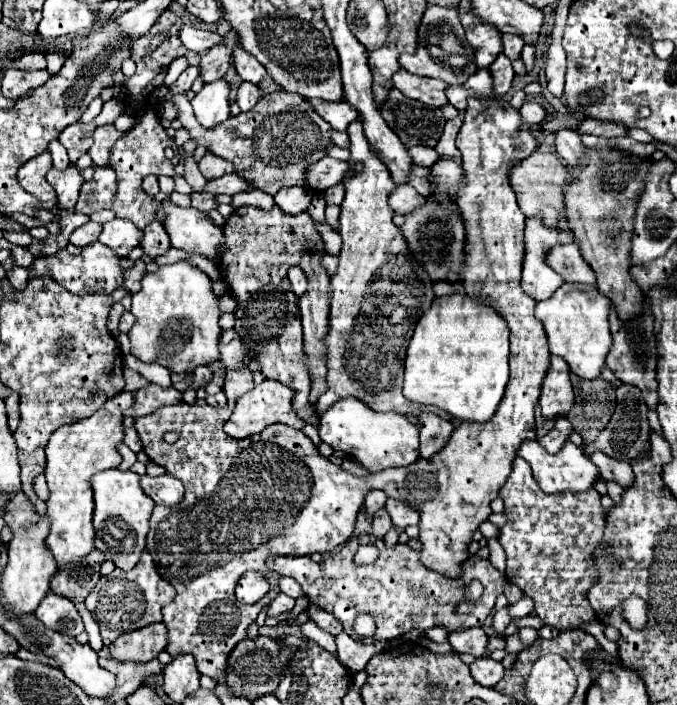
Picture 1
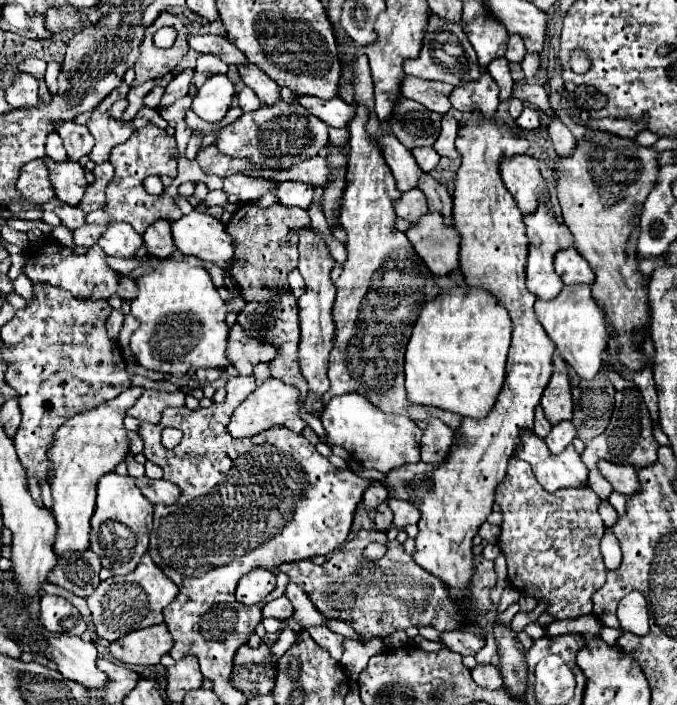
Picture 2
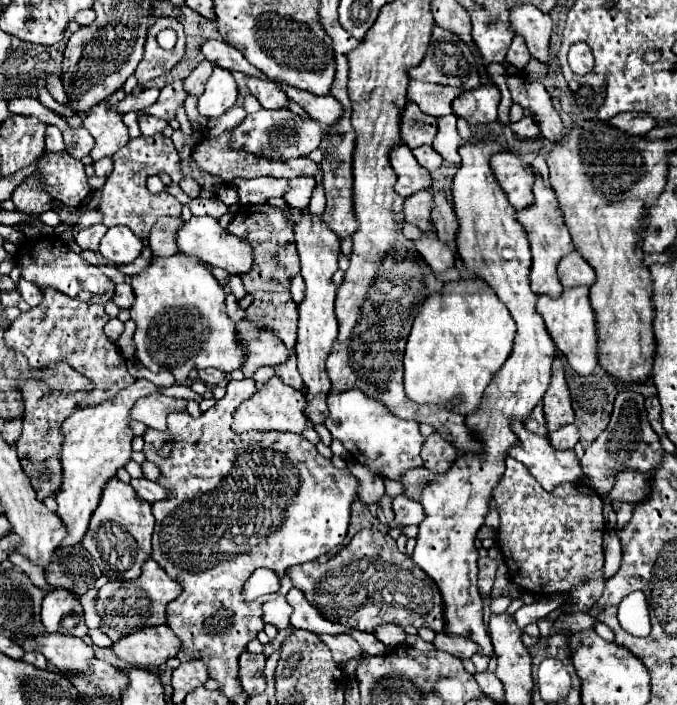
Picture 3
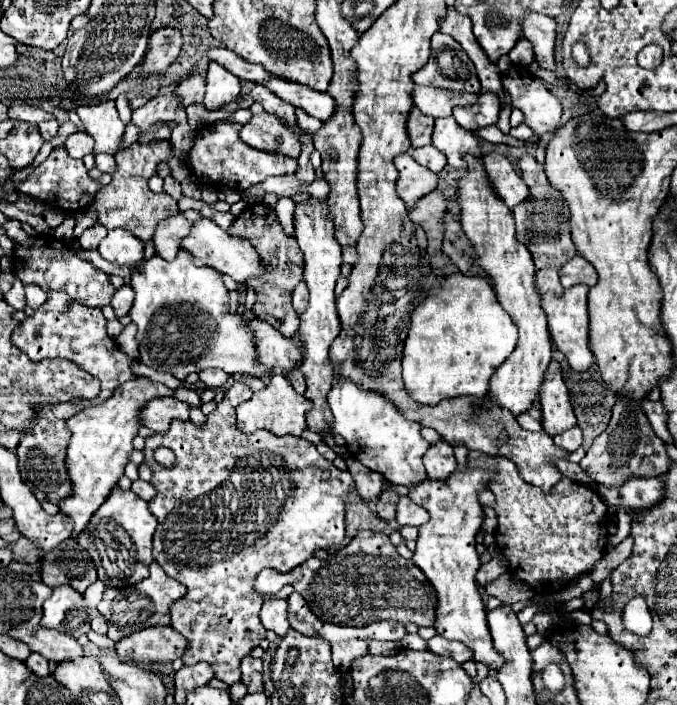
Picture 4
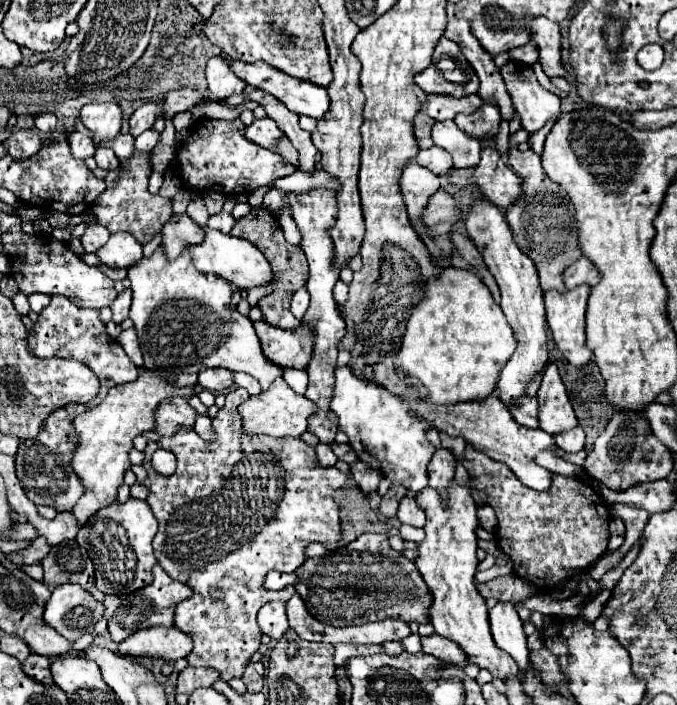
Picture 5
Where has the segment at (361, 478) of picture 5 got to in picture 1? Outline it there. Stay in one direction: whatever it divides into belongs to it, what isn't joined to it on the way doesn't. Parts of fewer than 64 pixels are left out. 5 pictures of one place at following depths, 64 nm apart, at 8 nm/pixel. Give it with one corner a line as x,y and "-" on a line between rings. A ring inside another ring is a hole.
370,490
370,492
366,494
364,512
366,512
368,516
374,516
374,512
376,512
378,508
382,508
382,506
384,506
386,498
388,498
388,496
386,496
382,490

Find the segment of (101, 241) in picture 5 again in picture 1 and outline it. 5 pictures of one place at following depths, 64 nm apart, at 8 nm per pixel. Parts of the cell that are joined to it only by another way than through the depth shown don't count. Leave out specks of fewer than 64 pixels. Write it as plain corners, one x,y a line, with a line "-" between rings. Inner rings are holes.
88,222
86,226
80,226
80,228
76,228
76,230
70,234
70,244
84,248
84,246
96,242
98,236
100,236
100,232
102,232
102,224

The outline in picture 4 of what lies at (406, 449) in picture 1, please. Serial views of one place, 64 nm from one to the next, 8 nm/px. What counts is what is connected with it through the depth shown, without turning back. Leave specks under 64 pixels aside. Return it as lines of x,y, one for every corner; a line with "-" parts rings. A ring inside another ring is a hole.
340,376
336,380
336,386
328,394
328,404
334,414
332,434
340,434
346,438
346,446
356,460
380,472
392,484
412,488
424,482
426,470
422,464
422,456
430,448
430,444
420,436
420,424
408,422
386,396
362,390
352,380

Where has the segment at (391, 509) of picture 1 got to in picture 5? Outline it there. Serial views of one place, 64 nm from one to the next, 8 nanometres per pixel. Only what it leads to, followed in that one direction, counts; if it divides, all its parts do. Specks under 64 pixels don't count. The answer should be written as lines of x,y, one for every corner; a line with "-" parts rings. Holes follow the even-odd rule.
406,496
404,500
400,500
398,520
400,520
402,524
410,524
410,526
422,528
424,522
426,522
426,514
424,514
424,510
416,504
414,498
408,498
408,496

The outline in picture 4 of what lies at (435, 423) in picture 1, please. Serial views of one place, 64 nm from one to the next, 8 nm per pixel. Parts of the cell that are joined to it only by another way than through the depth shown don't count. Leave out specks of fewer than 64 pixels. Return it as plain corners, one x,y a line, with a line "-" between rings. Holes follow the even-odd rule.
440,440
424,456
424,466
430,480
446,480
456,470
454,450
448,442

